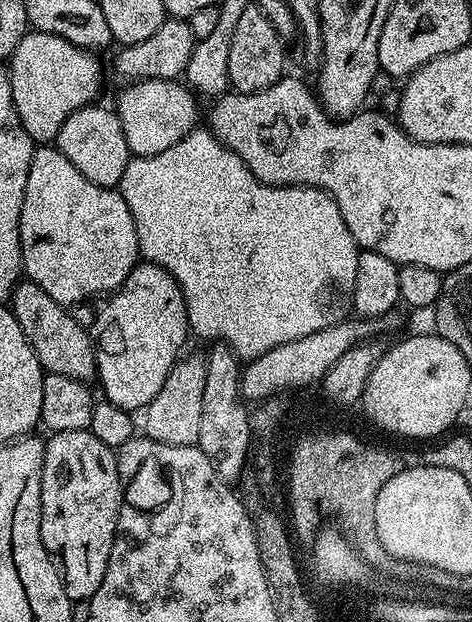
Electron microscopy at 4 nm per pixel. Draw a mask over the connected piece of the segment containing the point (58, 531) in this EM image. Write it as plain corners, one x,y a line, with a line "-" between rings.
88,429
54,433
45,441
41,472
41,538
45,550
55,555
56,564
69,600
83,601
103,583
107,559
111,555
113,536
117,534
117,516
121,510
123,473
117,467
117,453
107,448

